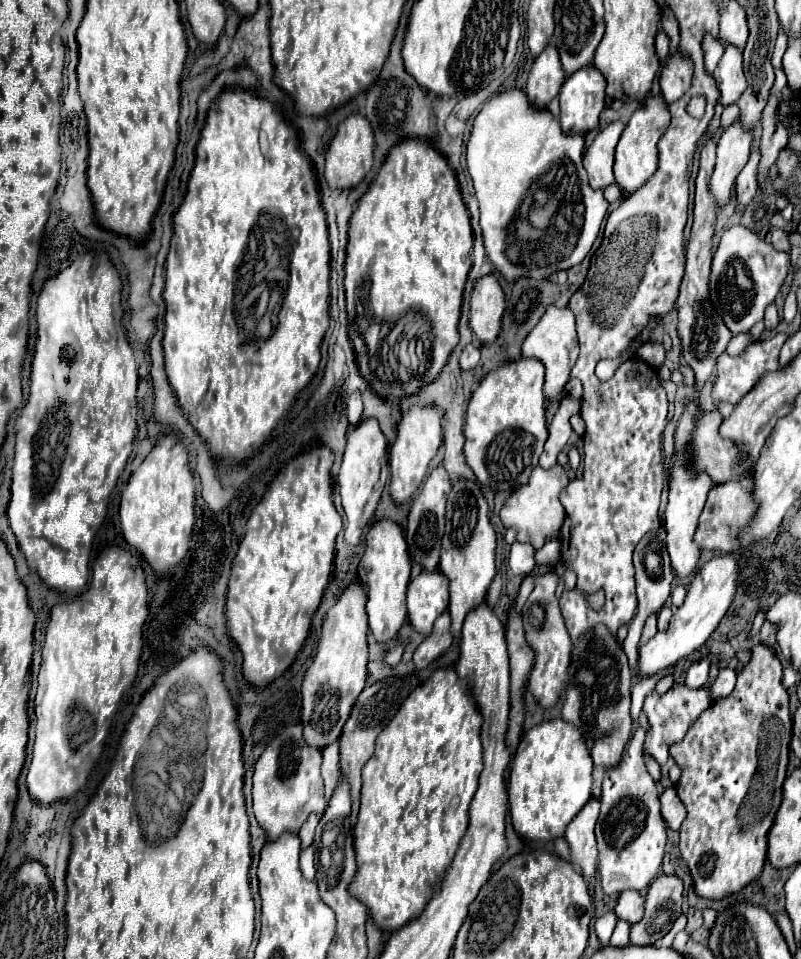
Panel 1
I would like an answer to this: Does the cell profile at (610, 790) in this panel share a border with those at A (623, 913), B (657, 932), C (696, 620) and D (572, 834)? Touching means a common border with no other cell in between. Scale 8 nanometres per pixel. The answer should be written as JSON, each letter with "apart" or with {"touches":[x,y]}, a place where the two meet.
{"A":{"touches":[629,890]},"B":{"touches":[654,879]},"C":{"touches":[650,676]},"D":{"touches":[595,836]}}

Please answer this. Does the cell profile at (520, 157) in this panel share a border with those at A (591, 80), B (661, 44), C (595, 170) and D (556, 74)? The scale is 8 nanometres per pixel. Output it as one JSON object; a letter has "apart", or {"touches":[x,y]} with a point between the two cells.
{"A":{"touches":[566,132]},"B":"apart","C":{"touches":[587,174]},"D":{"touches":[530,102]}}

